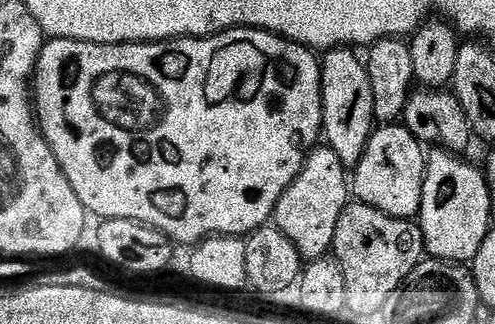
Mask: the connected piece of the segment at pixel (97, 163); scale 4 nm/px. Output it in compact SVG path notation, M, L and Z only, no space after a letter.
M233 27L230 31L221 31L219 35L208 35L200 39L172 39L161 43L85 43L75 39L51 38L43 42L42 51L38 55L38 63L34 67L32 76L32 106L36 112L36 122L42 132L42 136L48 141L60 169L64 169L64 177L72 185L76 197L87 209L91 216L99 215L99 220L108 219L131 219L137 223L143 223L149 227L155 227L157 231L162 231L175 244L190 243L197 245L211 236L239 236L245 237L250 232L267 226L271 222L276 205L280 197L292 185L292 181L306 163L306 157L314 150L322 135L322 69L320 59L309 47L302 47L298 43L293 43L290 39L284 39L280 35L273 35L271 31L259 31L257 27Z

